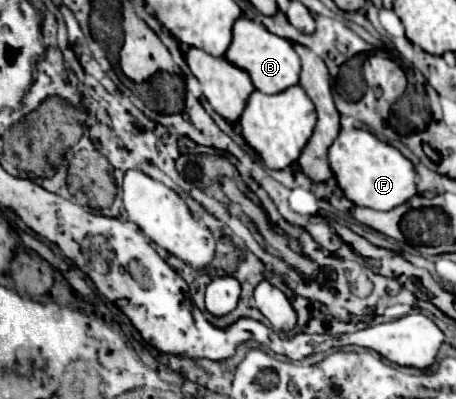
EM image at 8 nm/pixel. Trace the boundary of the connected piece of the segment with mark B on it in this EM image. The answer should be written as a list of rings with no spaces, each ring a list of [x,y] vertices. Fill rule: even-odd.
[[[240,16],[234,22],[232,44],[228,46],[224,58],[228,62],[232,62],[234,66],[242,68],[244,72],[248,72],[254,88],[264,92],[264,94],[278,94],[278,92],[298,84],[300,58],[296,56],[296,52],[292,48],[292,42],[268,32],[262,24],[256,24],[252,20],[244,18],[244,16]]]

